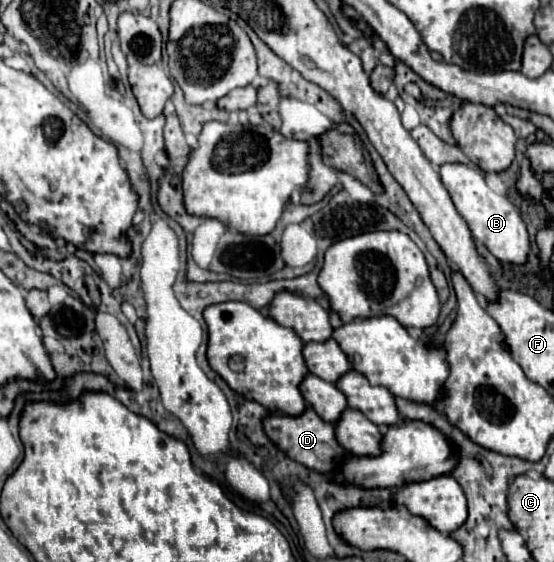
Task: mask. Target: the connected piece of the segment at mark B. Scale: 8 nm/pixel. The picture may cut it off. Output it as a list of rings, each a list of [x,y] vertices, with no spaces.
[[[447,164],[447,166],[441,166],[439,174],[457,212],[469,224],[469,230],[475,236],[475,240],[481,242],[503,264],[515,264],[515,266],[527,264],[531,254],[531,240],[529,240],[527,224],[523,222],[515,204],[507,196],[493,192],[487,186],[483,174],[479,170],[471,170],[469,166]]]

